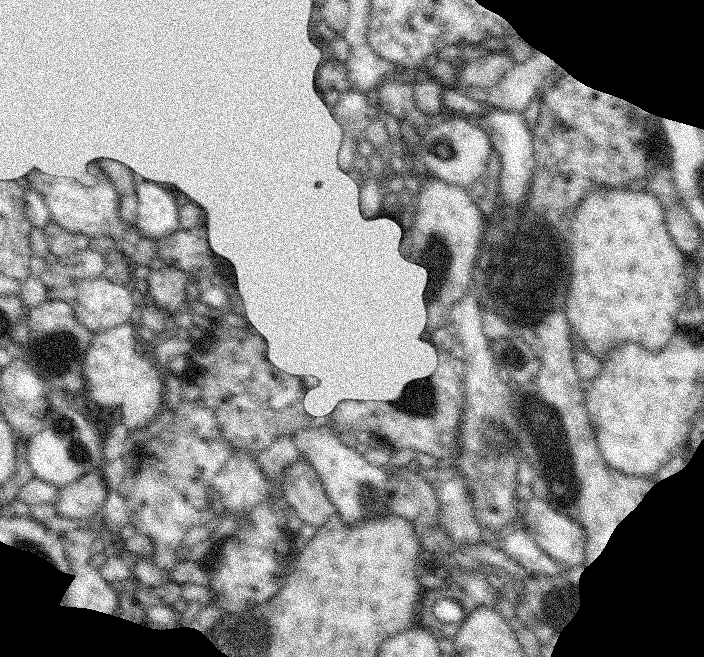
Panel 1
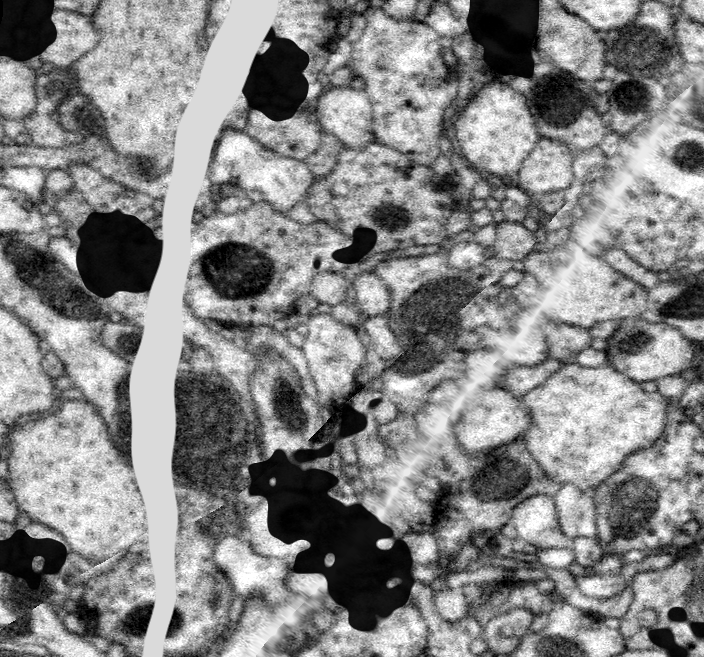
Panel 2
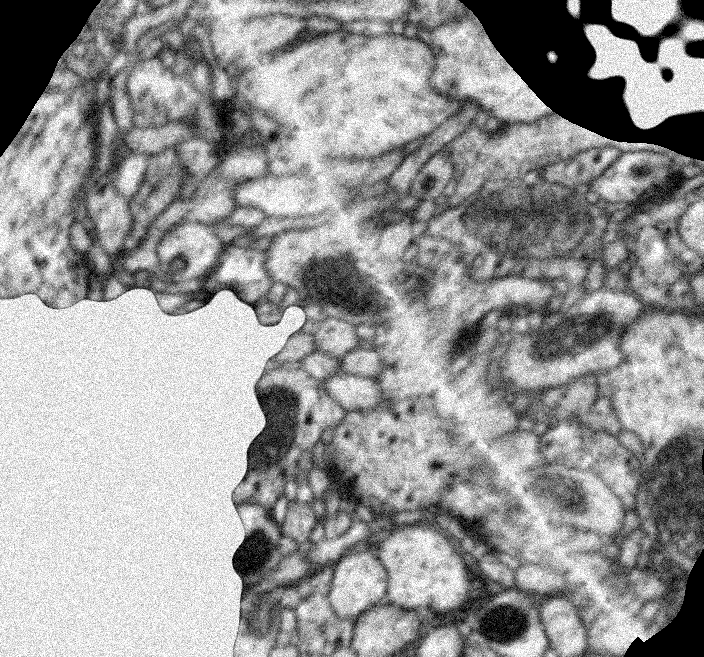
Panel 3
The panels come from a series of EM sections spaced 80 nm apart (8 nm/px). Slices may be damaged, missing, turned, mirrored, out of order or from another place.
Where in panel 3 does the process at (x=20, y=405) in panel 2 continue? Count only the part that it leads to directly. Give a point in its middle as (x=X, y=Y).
(x=512, y=86)

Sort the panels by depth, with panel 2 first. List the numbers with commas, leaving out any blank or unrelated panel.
2, 1, 3

